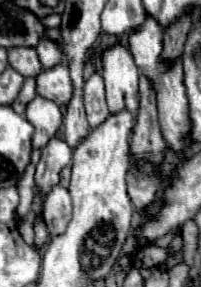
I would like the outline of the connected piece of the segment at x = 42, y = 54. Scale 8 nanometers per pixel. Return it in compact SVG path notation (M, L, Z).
M40 39L34 49L36 49L38 57L40 57L40 63L42 63L46 69L48 69L48 67L54 67L54 65L58 65L58 63L62 63L62 57L60 57L60 53L58 53L58 49L56 49L56 45L54 45L52 41Z

